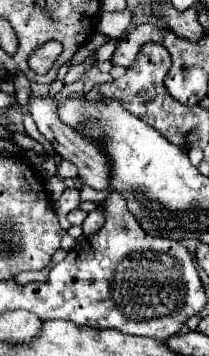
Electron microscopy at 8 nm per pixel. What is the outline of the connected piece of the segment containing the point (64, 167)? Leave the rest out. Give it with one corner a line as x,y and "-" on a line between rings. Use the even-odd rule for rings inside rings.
61,159
61,161
57,163
57,175
63,177
63,179
67,179
67,177
77,177
77,167
75,167
71,161

